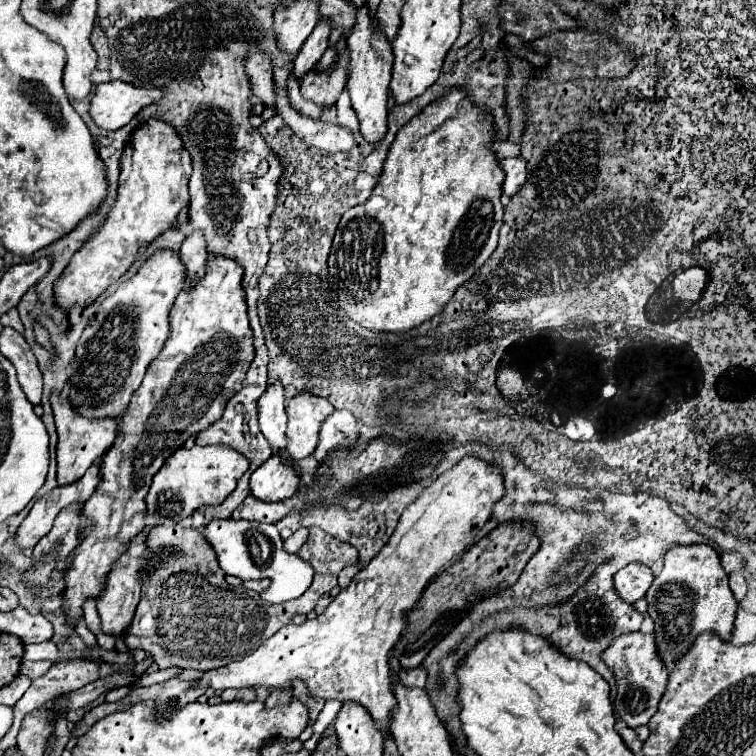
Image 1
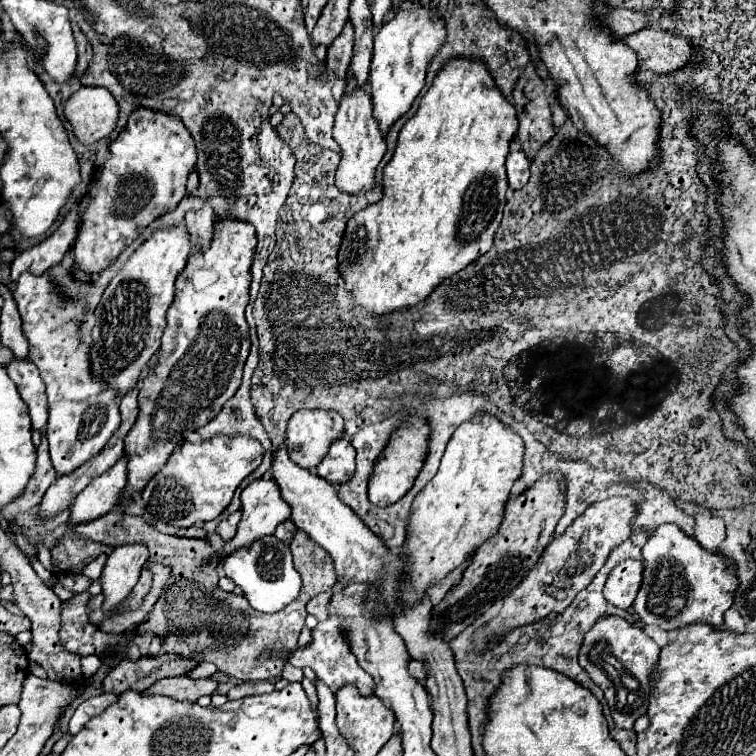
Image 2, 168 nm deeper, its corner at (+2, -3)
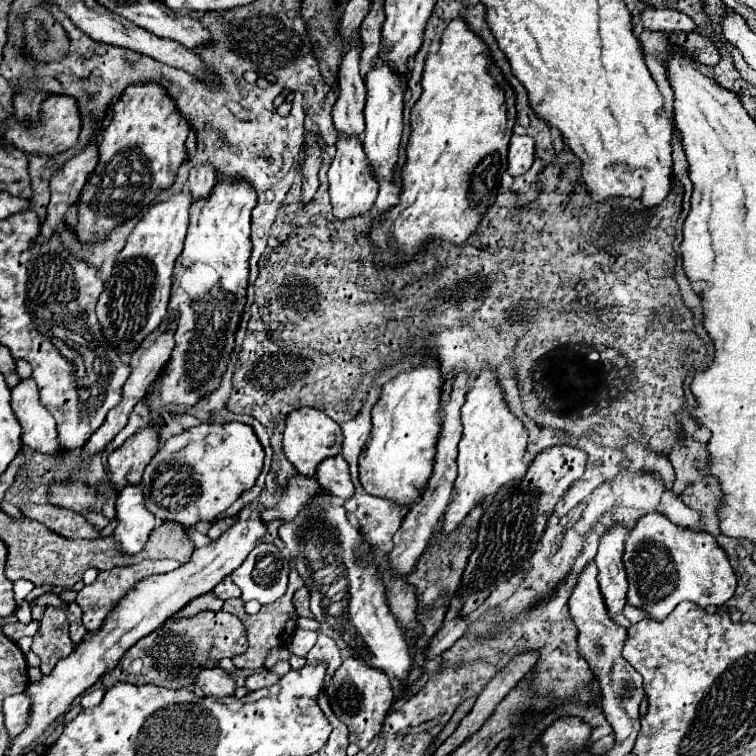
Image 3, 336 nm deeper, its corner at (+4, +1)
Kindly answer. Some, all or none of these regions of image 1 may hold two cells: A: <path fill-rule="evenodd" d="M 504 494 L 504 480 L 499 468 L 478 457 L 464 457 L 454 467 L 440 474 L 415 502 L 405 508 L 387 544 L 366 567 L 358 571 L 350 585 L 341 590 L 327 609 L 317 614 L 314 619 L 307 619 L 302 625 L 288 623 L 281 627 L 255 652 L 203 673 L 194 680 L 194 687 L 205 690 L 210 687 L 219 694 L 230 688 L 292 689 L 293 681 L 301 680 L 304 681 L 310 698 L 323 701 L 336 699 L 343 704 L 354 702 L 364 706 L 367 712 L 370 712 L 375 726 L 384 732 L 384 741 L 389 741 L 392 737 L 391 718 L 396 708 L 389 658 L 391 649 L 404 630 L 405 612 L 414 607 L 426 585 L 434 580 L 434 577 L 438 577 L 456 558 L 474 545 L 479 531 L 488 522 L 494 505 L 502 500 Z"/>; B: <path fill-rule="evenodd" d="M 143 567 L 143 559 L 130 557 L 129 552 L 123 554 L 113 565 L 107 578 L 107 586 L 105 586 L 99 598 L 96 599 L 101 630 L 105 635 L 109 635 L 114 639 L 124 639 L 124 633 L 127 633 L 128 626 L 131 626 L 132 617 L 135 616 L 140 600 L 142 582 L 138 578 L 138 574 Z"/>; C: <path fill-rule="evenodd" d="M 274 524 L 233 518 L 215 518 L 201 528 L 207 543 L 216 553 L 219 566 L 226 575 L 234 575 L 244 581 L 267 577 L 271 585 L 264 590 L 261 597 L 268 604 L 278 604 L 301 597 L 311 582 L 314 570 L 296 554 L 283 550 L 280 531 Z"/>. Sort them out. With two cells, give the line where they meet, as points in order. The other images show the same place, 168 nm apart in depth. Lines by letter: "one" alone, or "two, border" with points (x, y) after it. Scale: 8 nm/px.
A: one
B: one
C: one

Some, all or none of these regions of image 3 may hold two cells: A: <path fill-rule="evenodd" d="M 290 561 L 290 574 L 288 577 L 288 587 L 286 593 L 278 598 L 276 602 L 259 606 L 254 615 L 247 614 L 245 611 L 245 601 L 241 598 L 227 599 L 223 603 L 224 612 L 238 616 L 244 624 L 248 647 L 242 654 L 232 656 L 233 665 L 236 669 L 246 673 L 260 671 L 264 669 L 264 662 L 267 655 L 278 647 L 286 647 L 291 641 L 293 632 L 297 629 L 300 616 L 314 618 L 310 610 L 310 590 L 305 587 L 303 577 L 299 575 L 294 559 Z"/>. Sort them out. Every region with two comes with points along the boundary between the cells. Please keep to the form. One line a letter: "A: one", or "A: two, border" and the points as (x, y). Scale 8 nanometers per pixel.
A: two, border (304, 587), (300, 587), (292, 595), (292, 604), (300, 615)

